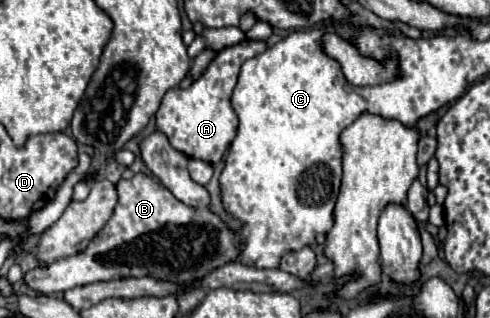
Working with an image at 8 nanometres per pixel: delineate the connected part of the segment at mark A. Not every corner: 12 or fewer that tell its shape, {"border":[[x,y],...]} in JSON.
{"border":[[266,42],[216,54],[190,88],[156,112],[170,144],[218,162],[238,132],[230,98],[248,58]]}

